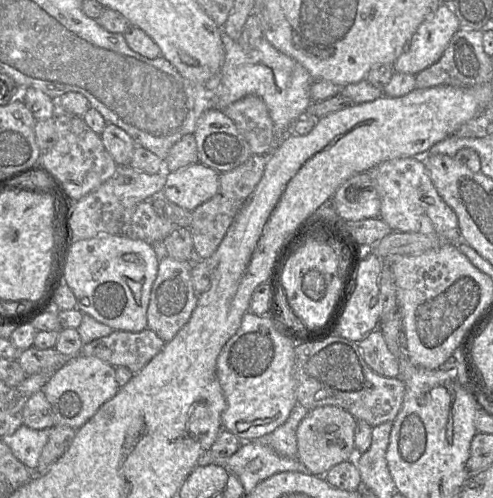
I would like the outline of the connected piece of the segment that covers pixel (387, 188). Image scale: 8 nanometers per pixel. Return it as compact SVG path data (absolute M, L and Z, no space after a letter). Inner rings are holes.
M404 157L387 160L365 172L370 172L375 181L381 202L379 217L392 231L437 234L457 248L466 242L461 236L455 212L438 194L421 158Z

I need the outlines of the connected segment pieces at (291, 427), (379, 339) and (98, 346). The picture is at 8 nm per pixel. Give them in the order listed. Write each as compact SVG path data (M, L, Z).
M296 404L288 419L267 435L266 442L277 454L288 458L298 458L296 430L308 412L309 410L301 404Z
M378 328L358 342L358 346L364 361L372 371L387 378L400 377L399 360L388 349Z
M146 328L140 332L113 330L108 336L84 344L77 355L95 356L112 366L124 366L138 373L165 342Z

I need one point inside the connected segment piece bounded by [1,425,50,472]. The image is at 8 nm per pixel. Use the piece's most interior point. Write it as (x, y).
(26, 444)

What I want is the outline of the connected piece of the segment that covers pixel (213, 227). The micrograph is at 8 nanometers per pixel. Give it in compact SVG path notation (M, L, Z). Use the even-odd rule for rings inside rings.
M252 155L245 163L233 170L219 173L217 193L191 212L189 231L193 240L194 256L199 260L209 259L216 251L240 208L261 180L266 160L266 155Z

